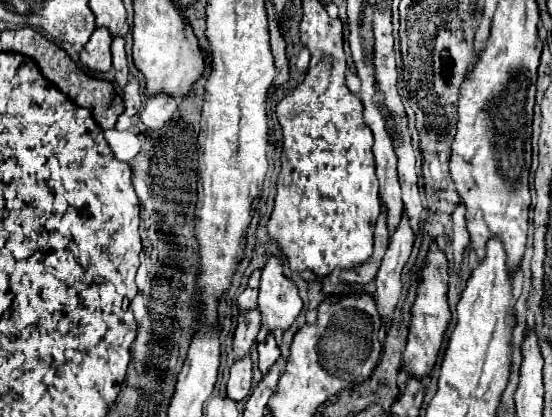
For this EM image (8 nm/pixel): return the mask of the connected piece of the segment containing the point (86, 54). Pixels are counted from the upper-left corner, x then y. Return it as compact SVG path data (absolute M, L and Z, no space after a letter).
M96 28L88 44L80 52L80 62L92 72L108 72L112 68L110 44L112 44L110 32L104 28Z

